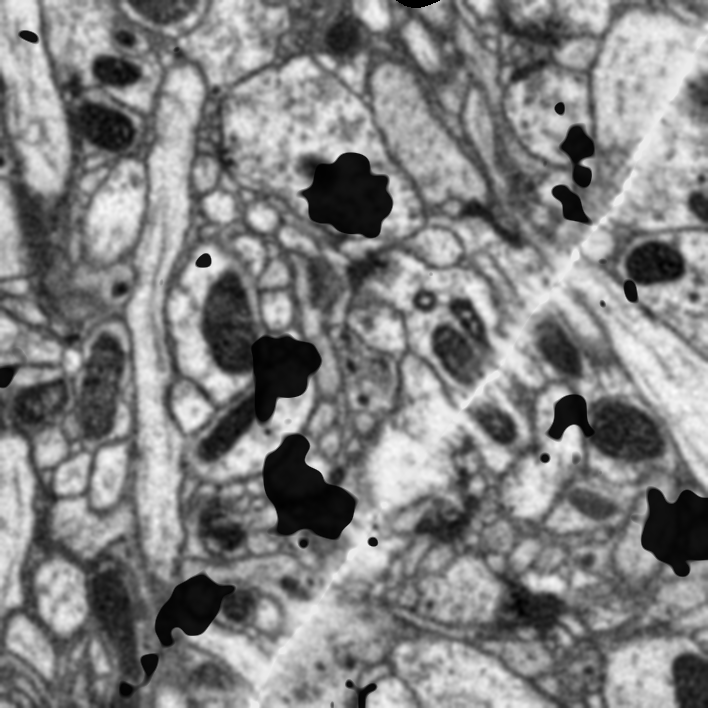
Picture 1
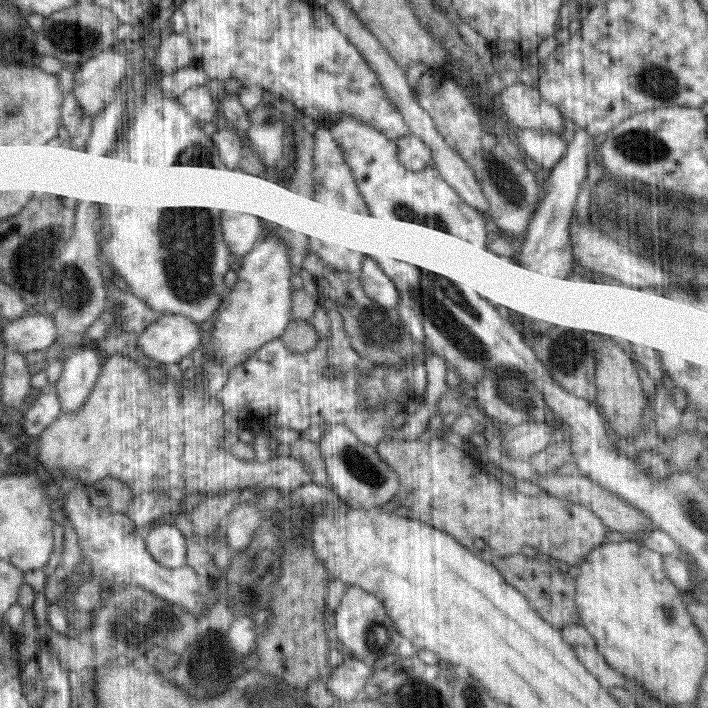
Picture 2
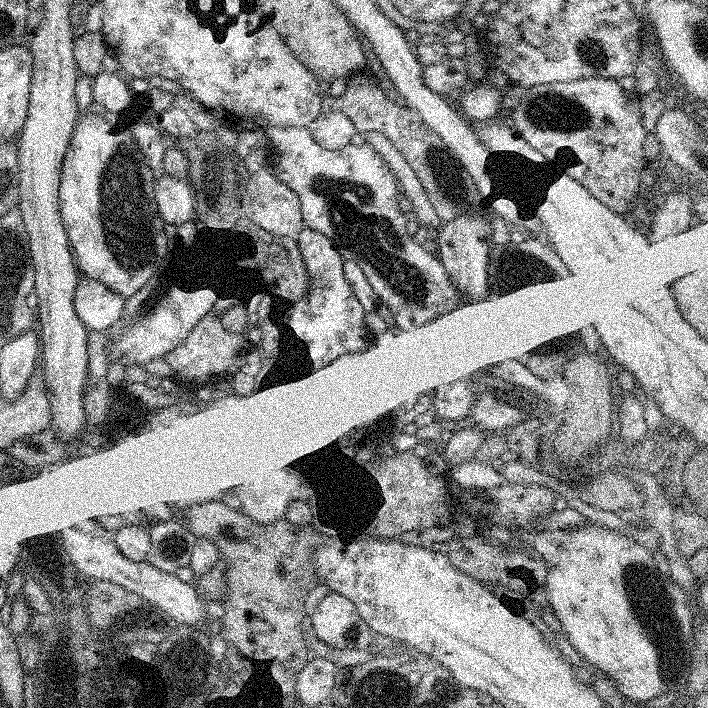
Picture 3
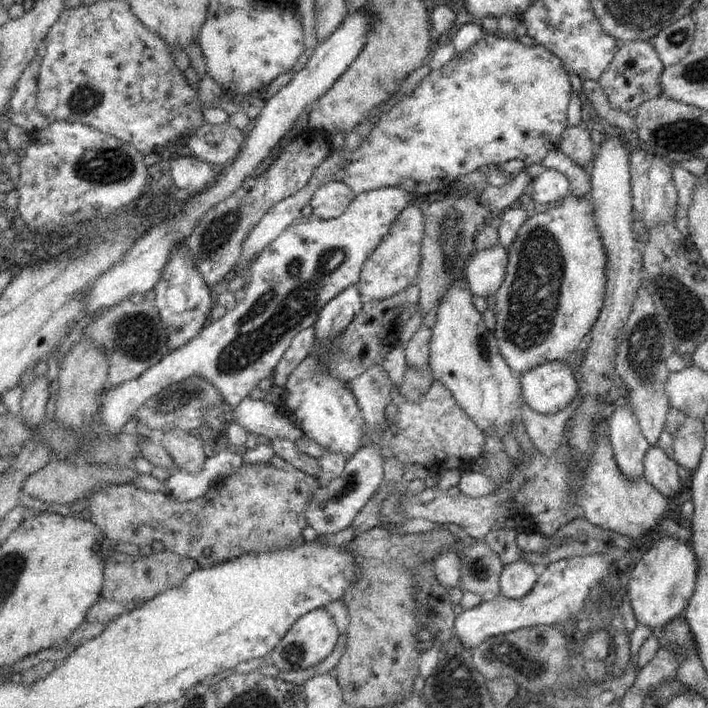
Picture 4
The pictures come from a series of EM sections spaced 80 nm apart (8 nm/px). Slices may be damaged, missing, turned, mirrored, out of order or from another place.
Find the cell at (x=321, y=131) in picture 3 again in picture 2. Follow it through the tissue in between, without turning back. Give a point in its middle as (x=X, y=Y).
(x=410, y=152)

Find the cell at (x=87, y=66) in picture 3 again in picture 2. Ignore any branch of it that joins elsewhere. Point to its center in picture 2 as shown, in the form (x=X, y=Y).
(x=172, y=49)

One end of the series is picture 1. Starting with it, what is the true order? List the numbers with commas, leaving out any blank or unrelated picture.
1, 3, 4, 2

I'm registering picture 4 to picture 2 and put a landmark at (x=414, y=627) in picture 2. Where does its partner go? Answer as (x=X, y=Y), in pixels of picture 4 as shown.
(x=262, y=641)

